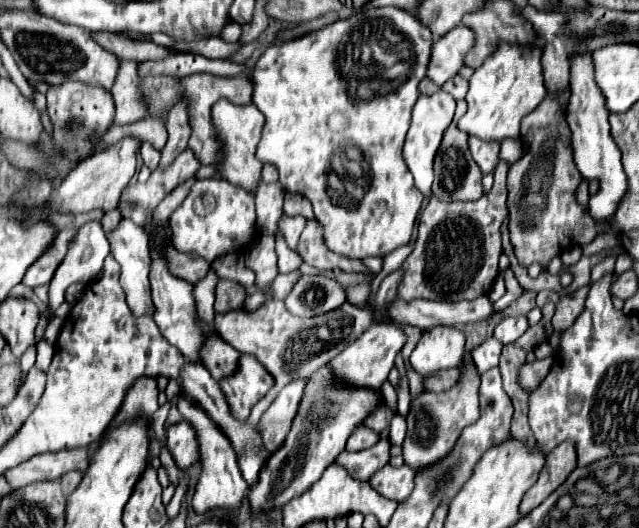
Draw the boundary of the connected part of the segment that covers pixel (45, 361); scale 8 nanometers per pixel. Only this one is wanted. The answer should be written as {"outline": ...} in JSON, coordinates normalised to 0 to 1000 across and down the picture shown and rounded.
{"outline":[[[67,642],[67,646],[61,650],[61,657],[58,657],[58,688],[55,688],[55,695],[58,695],[61,703],[70,703],[70,706],[74,706],[77,688],[80,688],[80,680],[83,680],[83,669],[86,669],[86,661]]]}

